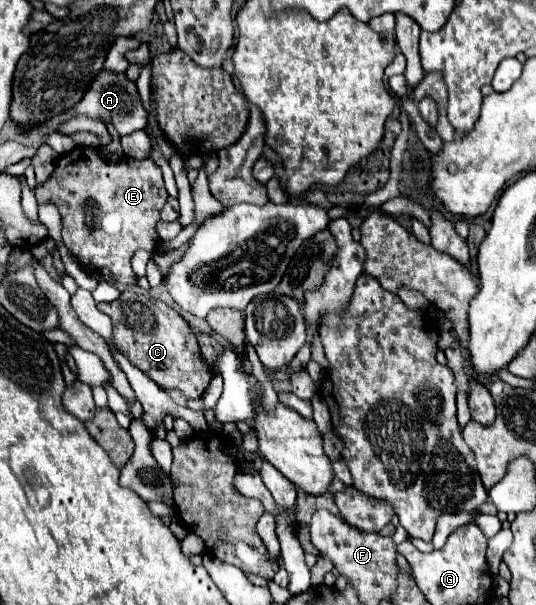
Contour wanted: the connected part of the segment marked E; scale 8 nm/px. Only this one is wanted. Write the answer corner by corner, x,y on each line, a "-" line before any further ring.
76,147
68,155
62,155
50,179
40,185
34,195
38,203
52,201
58,205
62,215
62,241
66,249
78,259
78,263
88,271
108,269
112,279
120,285
136,285
136,273
132,269
132,255
138,249
146,249
154,253
158,249
158,233
156,223
160,221
160,209
164,207
168,193
164,189
162,171
152,159
136,161
132,157
122,157
120,163
108,163
102,159
100,149
92,147

